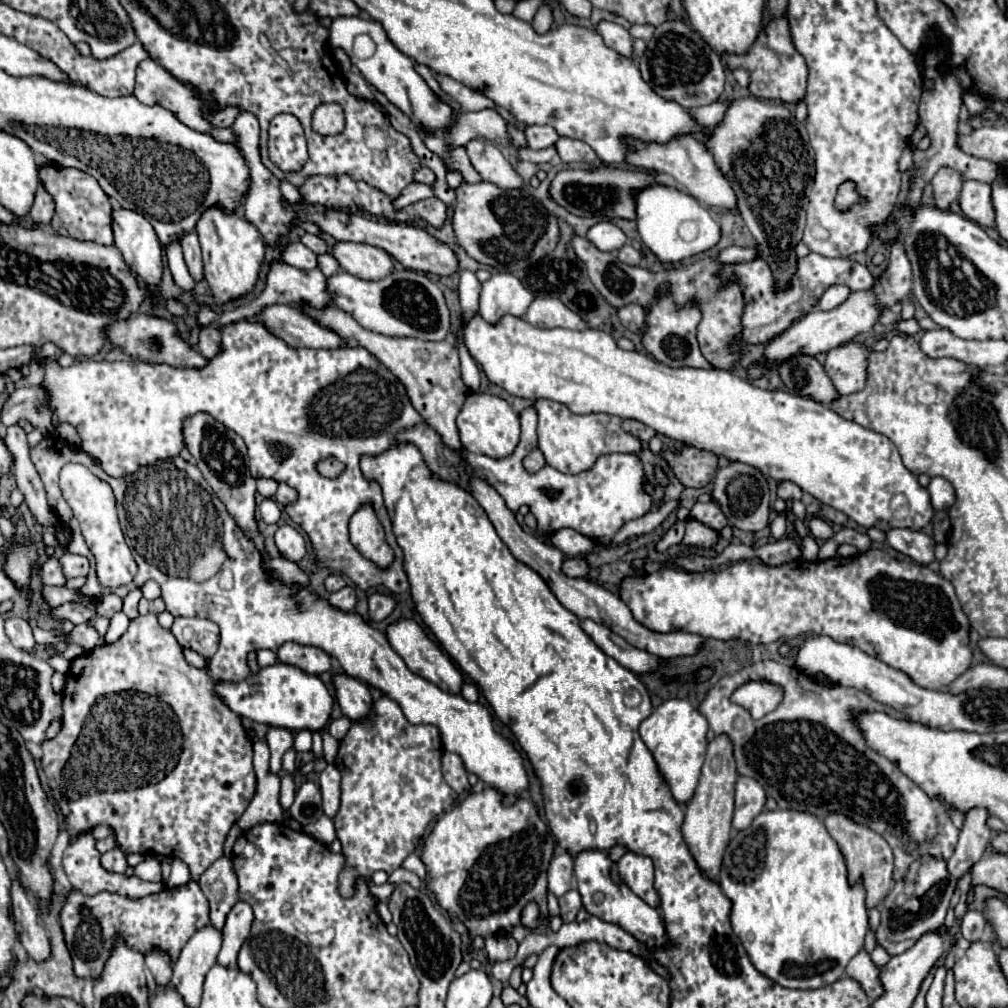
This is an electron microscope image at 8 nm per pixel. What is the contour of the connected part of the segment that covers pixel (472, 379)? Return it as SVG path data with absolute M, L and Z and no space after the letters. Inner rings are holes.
M457 344L457 346L459 346L463 382L465 382L473 392L477 392L477 390L479 390L479 368L477 368L475 360L469 356L469 352L465 350L465 346L463 346L463 344Z

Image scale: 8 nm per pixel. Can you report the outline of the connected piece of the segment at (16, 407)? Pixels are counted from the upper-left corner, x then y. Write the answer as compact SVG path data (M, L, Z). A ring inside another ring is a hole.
M43 386L17 388L9 402L3 406L1 422L5 426L17 424L21 418L37 426L43 436L45 430L51 428L51 414L47 414L47 394L43 394Z

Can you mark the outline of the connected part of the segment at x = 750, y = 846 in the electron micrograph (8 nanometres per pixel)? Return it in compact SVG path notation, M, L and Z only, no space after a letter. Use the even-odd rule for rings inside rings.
M779 808L763 810L749 828L739 830L731 838L719 872L719 884L733 902L731 924L753 966L781 986L813 990L833 984L843 976L847 962L863 948L869 928L863 882L849 884L843 852L813 814ZM805 950L811 950L811 956L805 956Z

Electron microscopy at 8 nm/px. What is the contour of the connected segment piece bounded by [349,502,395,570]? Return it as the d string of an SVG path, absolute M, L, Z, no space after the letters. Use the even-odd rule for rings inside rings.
M369 502L359 506L359 510L351 516L349 538L351 538L351 544L359 550L359 554L371 560L381 570L387 570L393 564L395 552L385 540L383 526Z

